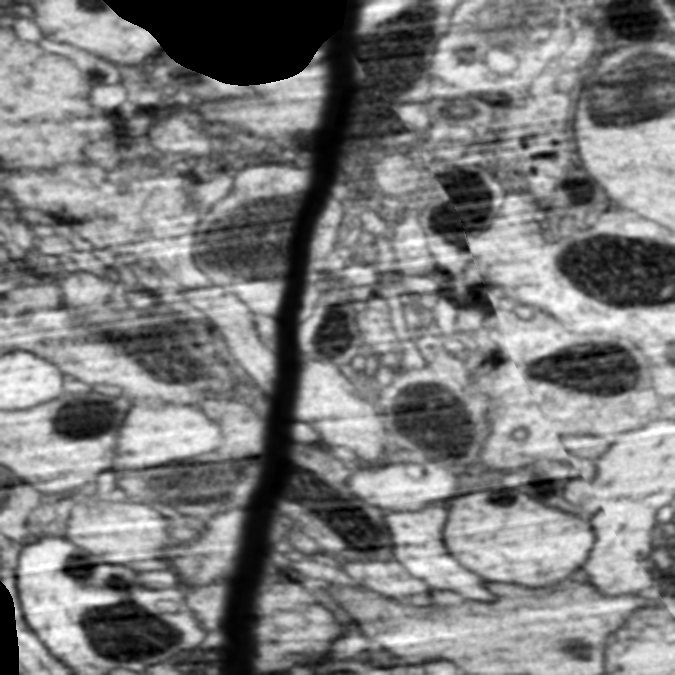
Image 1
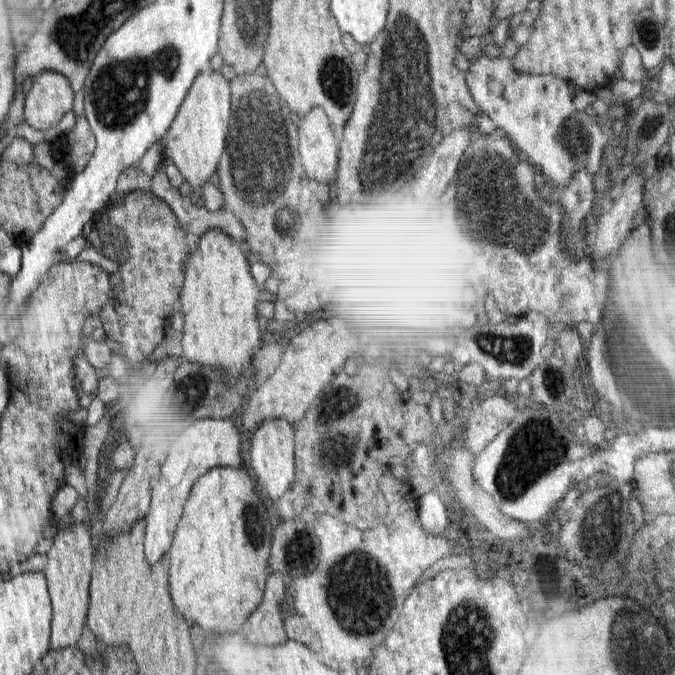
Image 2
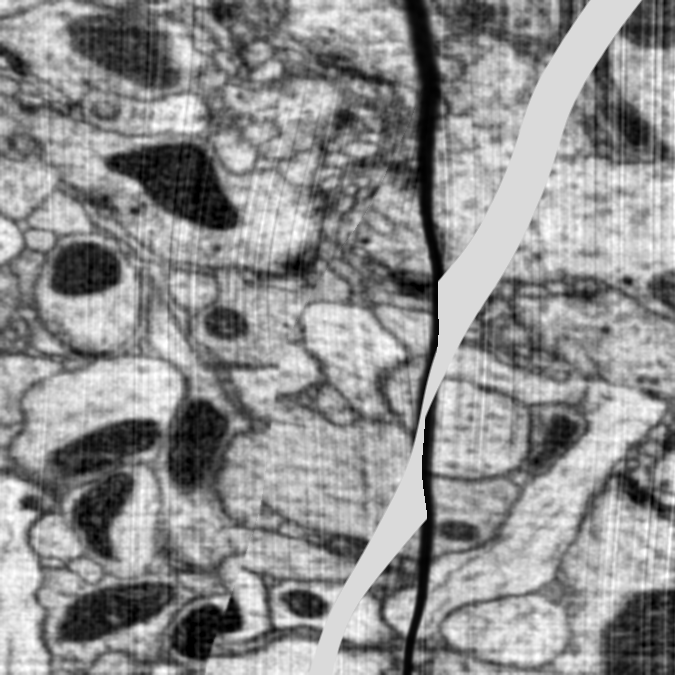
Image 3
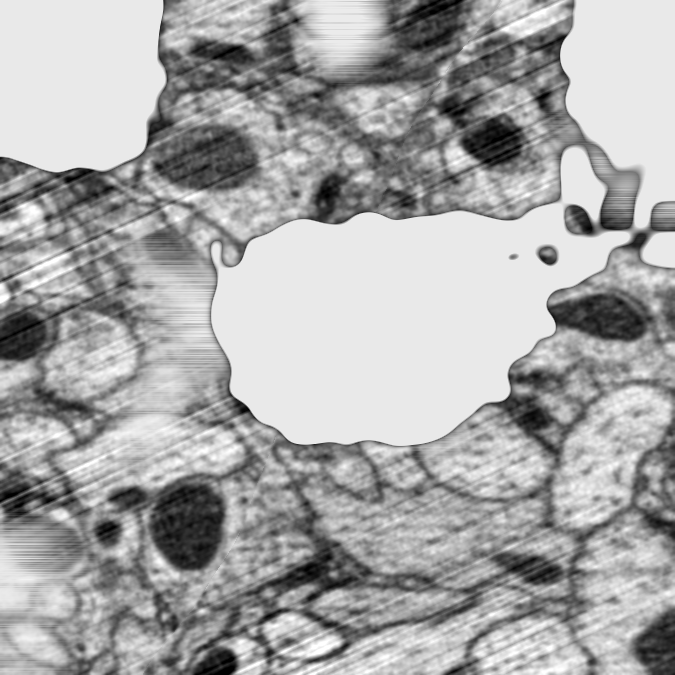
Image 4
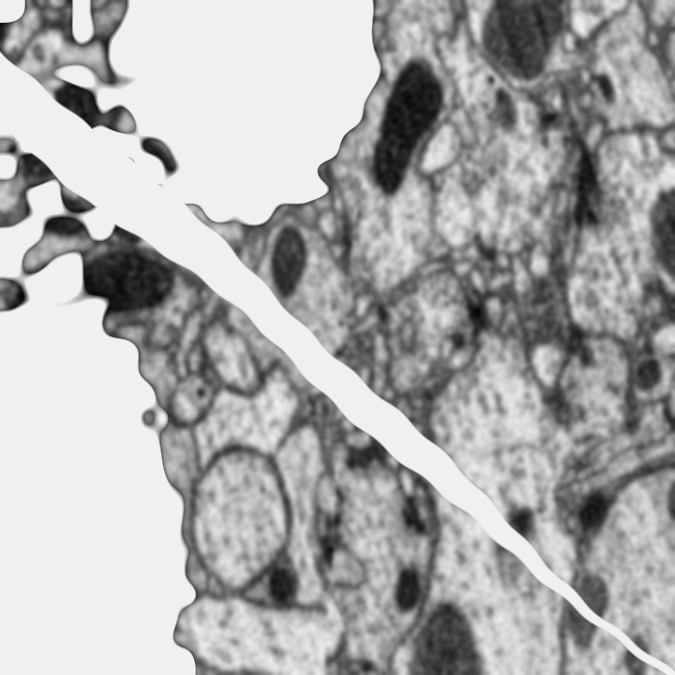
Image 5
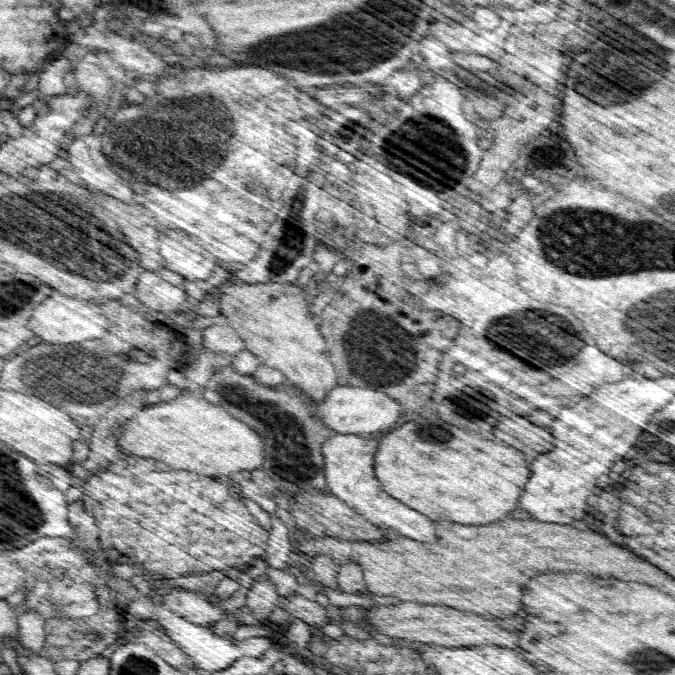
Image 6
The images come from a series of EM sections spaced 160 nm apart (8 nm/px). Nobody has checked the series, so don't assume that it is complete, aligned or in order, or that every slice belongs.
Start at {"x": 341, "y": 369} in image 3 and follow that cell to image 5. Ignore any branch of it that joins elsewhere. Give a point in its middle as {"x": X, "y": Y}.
{"x": 261, "y": 422}

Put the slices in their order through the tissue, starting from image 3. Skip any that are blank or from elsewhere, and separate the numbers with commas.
3, 5, 4, 1, 6, 2

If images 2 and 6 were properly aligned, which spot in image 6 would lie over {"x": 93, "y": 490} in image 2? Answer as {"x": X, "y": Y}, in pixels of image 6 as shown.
{"x": 388, "y": 596}

